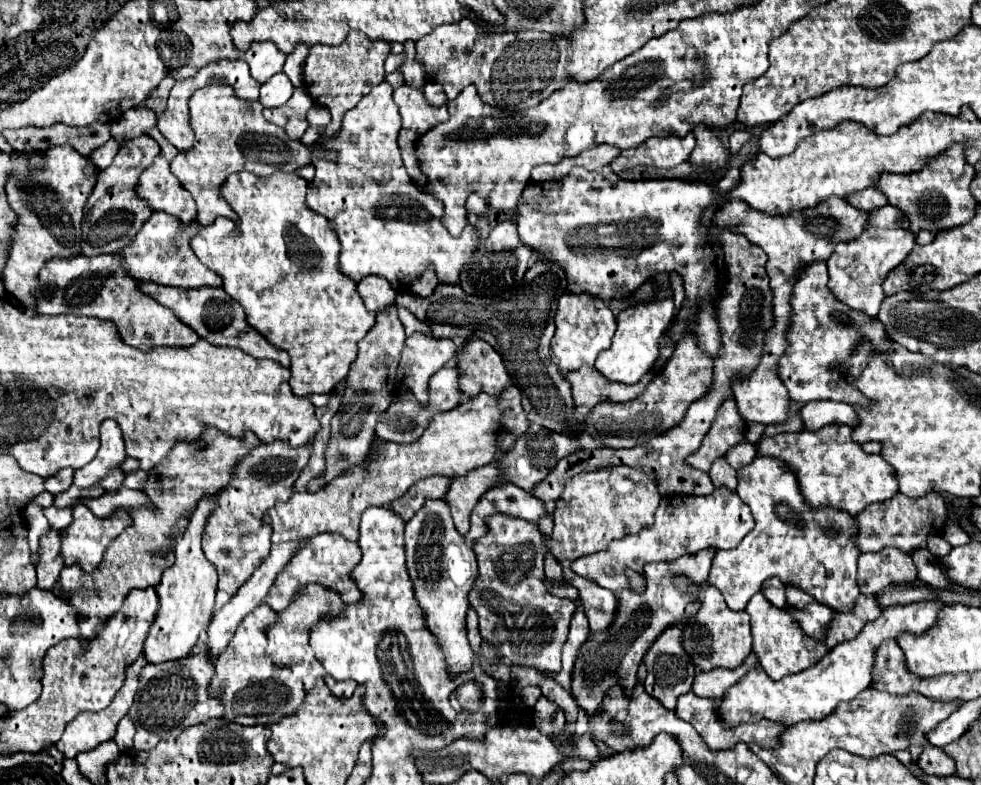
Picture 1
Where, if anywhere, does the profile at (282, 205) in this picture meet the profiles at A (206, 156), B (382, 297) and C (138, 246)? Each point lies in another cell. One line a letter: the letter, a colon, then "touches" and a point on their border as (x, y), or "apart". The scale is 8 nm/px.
A: touches (226, 201)
B: touches (362, 300)
C: touches (202, 261)

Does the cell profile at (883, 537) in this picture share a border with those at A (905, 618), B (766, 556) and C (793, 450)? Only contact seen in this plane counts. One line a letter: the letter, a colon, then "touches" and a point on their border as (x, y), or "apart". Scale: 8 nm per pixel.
A: apart
B: touches (856, 534)
C: touches (876, 502)

